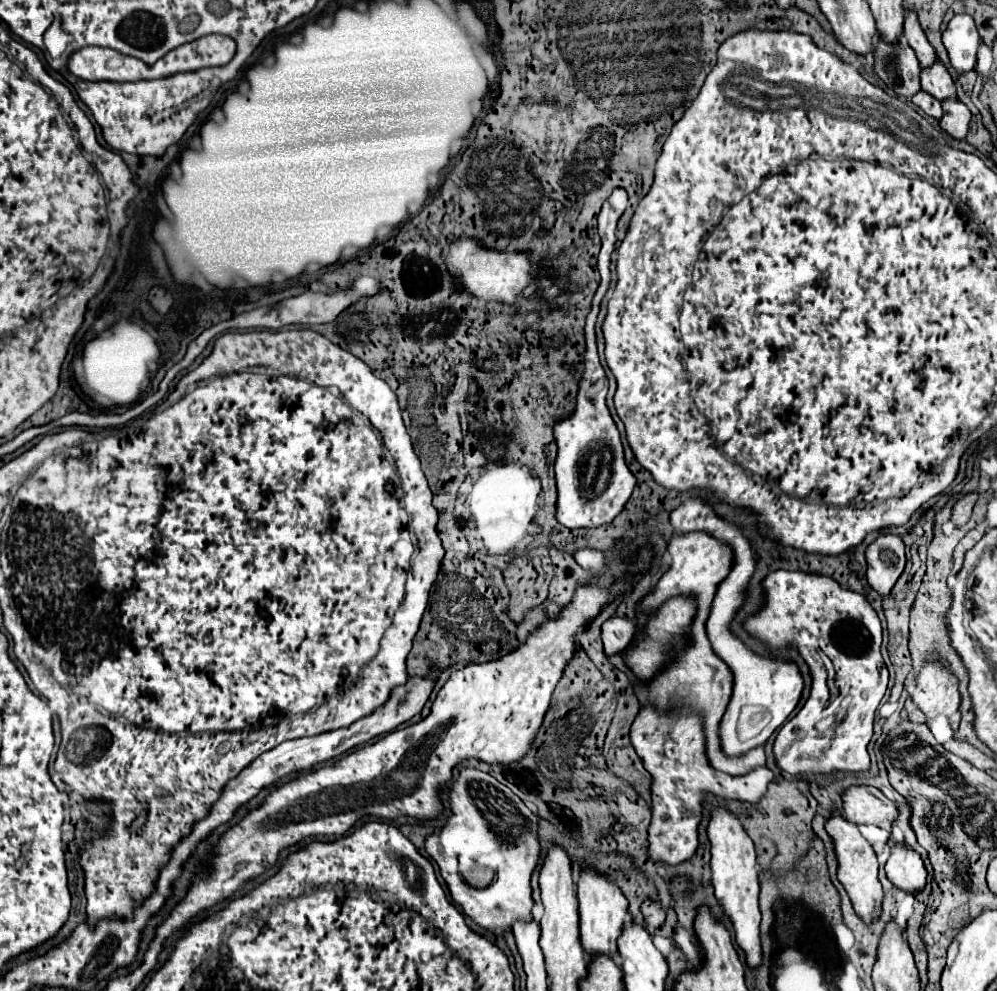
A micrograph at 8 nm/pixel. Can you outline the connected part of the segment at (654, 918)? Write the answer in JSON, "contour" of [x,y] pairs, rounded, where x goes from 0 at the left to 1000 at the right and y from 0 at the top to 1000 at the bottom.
{"contour":[[[651,907],[643,913],[643,921],[645,921],[645,927],[651,933],[651,937],[659,937],[667,929],[667,917],[663,917],[661,913],[657,913]]]}

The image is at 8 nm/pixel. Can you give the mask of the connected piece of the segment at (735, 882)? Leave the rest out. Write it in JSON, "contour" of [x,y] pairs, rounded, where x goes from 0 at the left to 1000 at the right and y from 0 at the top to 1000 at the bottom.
{"contour":[[[721,816],[713,820],[713,830],[709,835],[713,849],[713,893],[717,897],[719,911],[725,923],[733,929],[737,939],[737,952],[745,958],[751,978],[761,978],[765,974],[763,946],[761,946],[761,875],[755,849],[745,839],[737,822]]]}

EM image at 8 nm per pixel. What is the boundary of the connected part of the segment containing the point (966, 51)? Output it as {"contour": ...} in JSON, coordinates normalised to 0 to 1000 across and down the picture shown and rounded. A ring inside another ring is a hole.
{"contour":[[[958,15],[946,31],[946,45],[952,53],[952,64],[962,74],[974,72],[978,68],[980,49],[984,43],[984,35],[974,15]]]}

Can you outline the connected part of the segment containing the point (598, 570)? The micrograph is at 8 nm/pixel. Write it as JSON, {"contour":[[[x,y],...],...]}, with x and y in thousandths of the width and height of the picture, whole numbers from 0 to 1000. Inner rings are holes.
{"contour":[[[587,554],[587,556],[579,556],[577,558],[577,566],[587,574],[587,576],[593,576],[597,580],[607,580],[609,578],[609,570],[607,570],[607,562],[603,556],[597,556],[597,554]]]}

